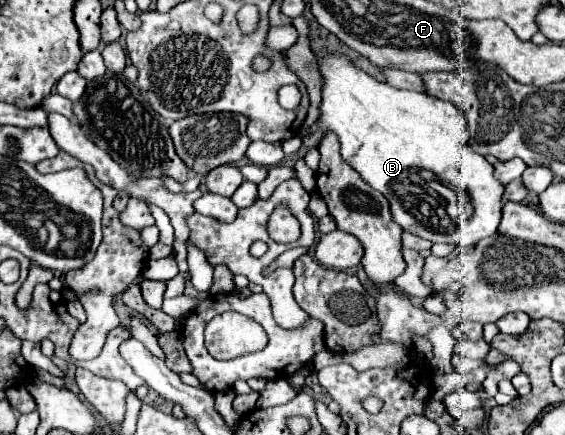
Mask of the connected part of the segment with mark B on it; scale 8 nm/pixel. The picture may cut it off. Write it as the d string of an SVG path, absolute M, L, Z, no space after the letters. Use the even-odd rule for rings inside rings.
M324 51L324 55L316 59L316 67L322 77L322 101L318 107L320 117L312 125L312 131L330 131L338 137L342 157L362 175L366 183L384 193L390 201L394 221L404 231L432 243L452 243L456 247L476 245L480 239L496 233L502 217L504 185L494 179L494 167L470 149L470 135L456 105L426 93L410 93L390 87L356 67L354 61L342 53ZM430 171L444 183L430 183Z

